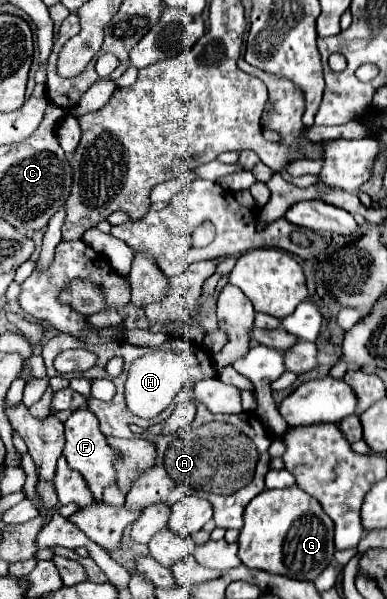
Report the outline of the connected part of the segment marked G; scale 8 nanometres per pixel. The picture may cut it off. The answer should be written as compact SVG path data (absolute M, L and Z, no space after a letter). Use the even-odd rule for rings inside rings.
M297 485L289 489L265 489L245 509L245 525L237 541L239 559L243 561L243 565L251 569L261 569L277 575L293 575L297 579L313 581L325 567L333 563L333 553L335 553L333 531L335 531L335 523L331 523L331 517L323 511L323 507L319 507L319 501L303 493Z

